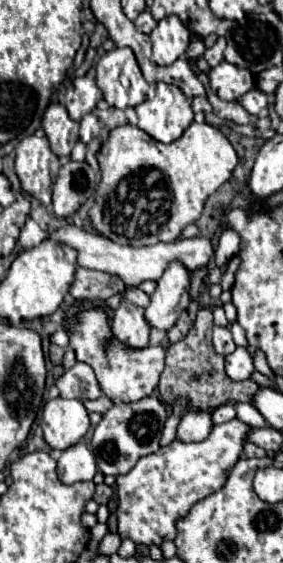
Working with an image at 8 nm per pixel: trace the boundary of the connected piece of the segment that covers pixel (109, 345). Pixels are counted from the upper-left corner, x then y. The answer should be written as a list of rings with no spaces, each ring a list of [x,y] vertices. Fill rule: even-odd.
[[[102,308],[82,310],[74,320],[66,322],[70,332],[70,346],[76,352],[78,362],[86,362],[94,368],[102,392],[112,402],[138,402],[154,392],[164,366],[164,348],[146,346],[142,350],[126,350],[122,342],[114,342],[110,334],[108,316]]]

